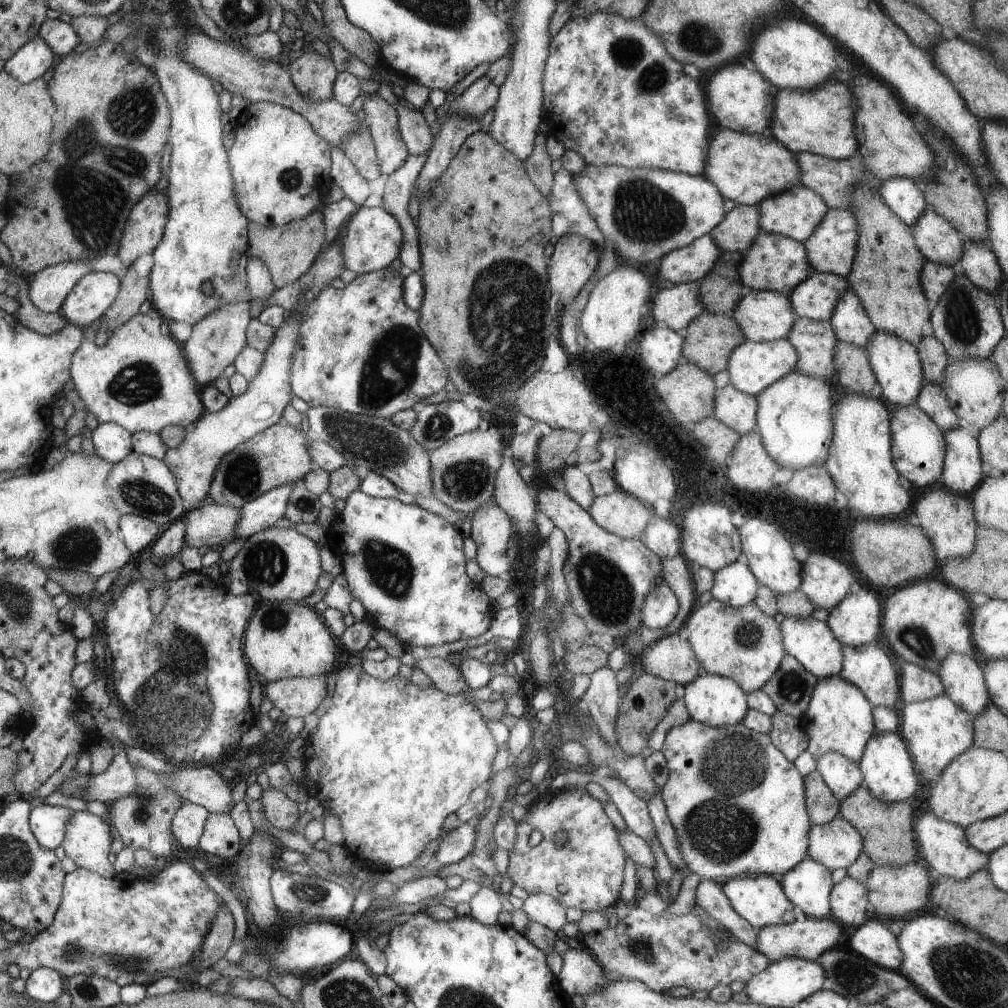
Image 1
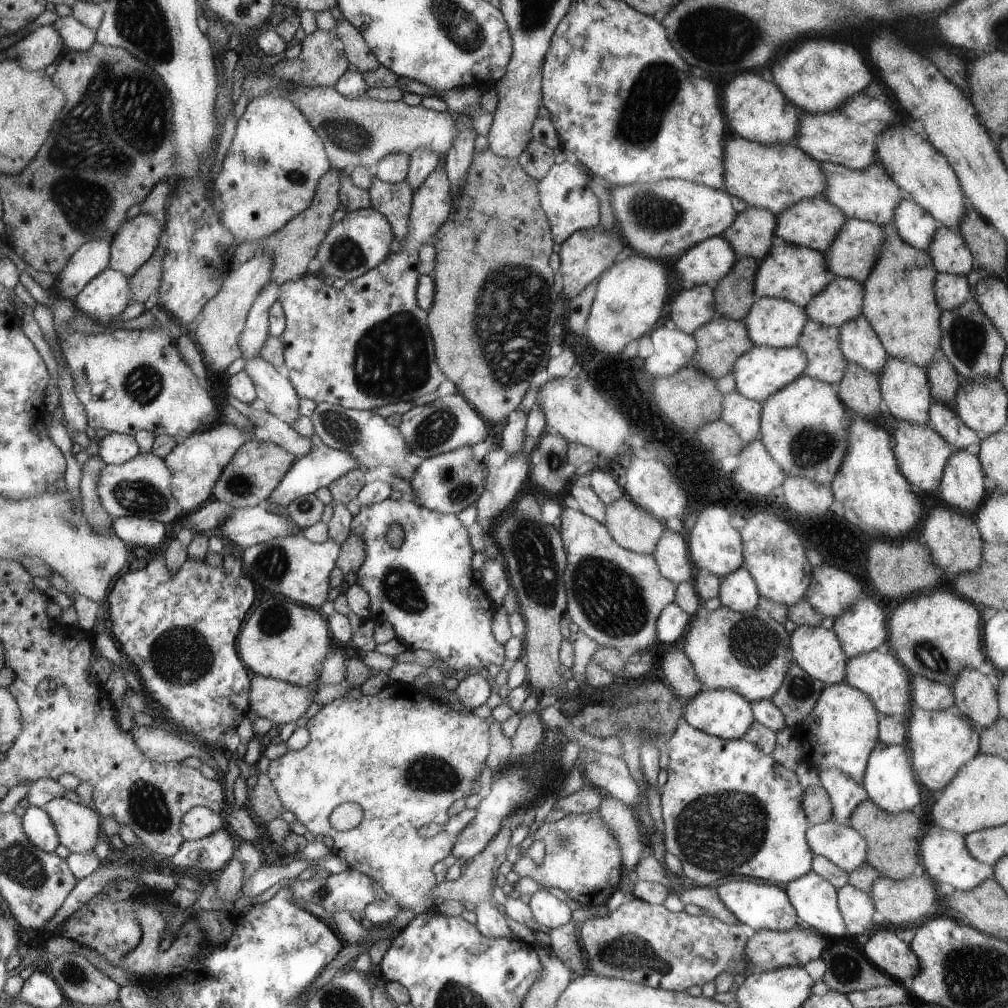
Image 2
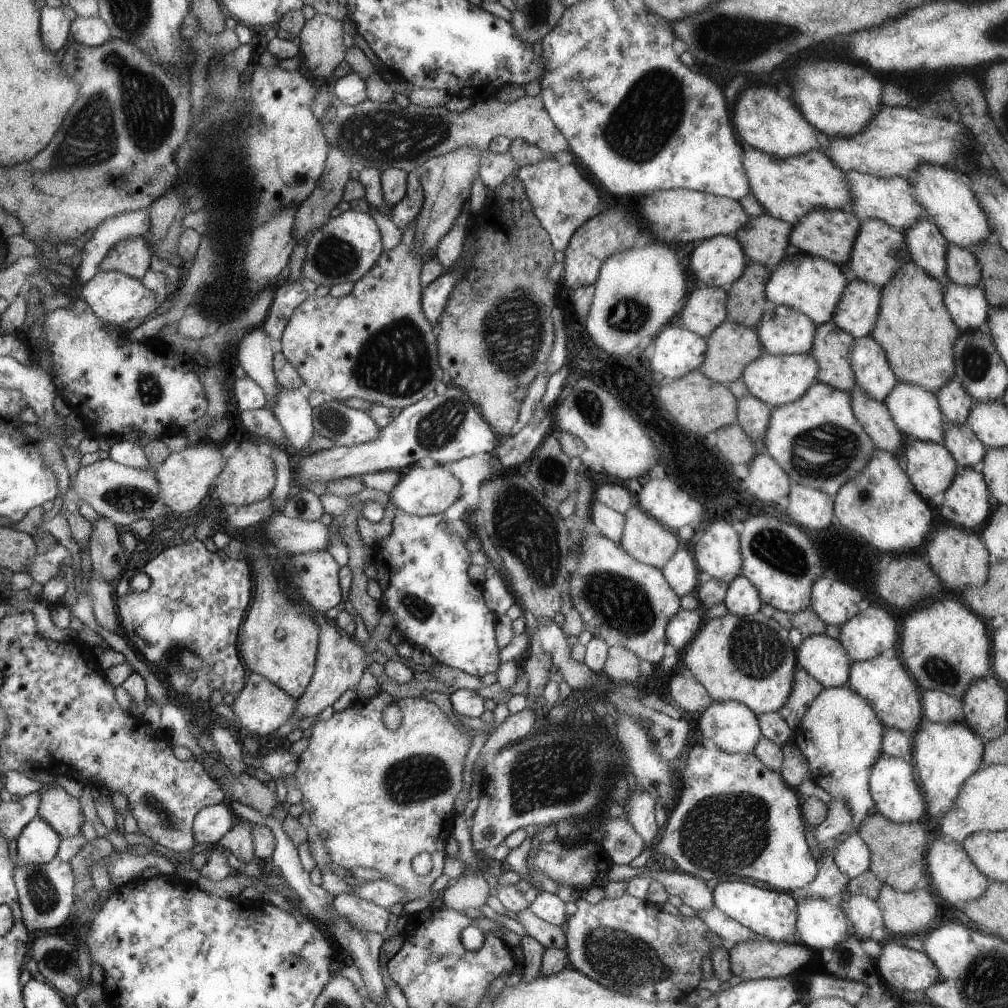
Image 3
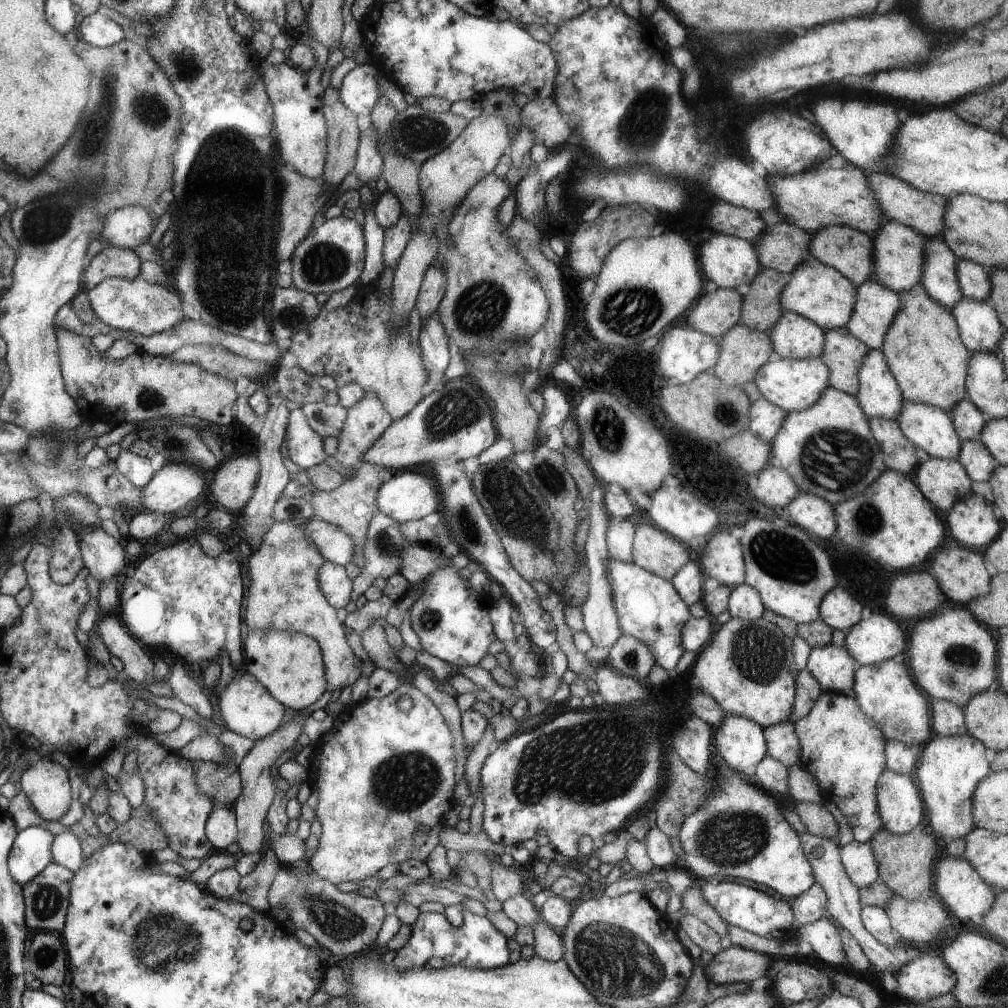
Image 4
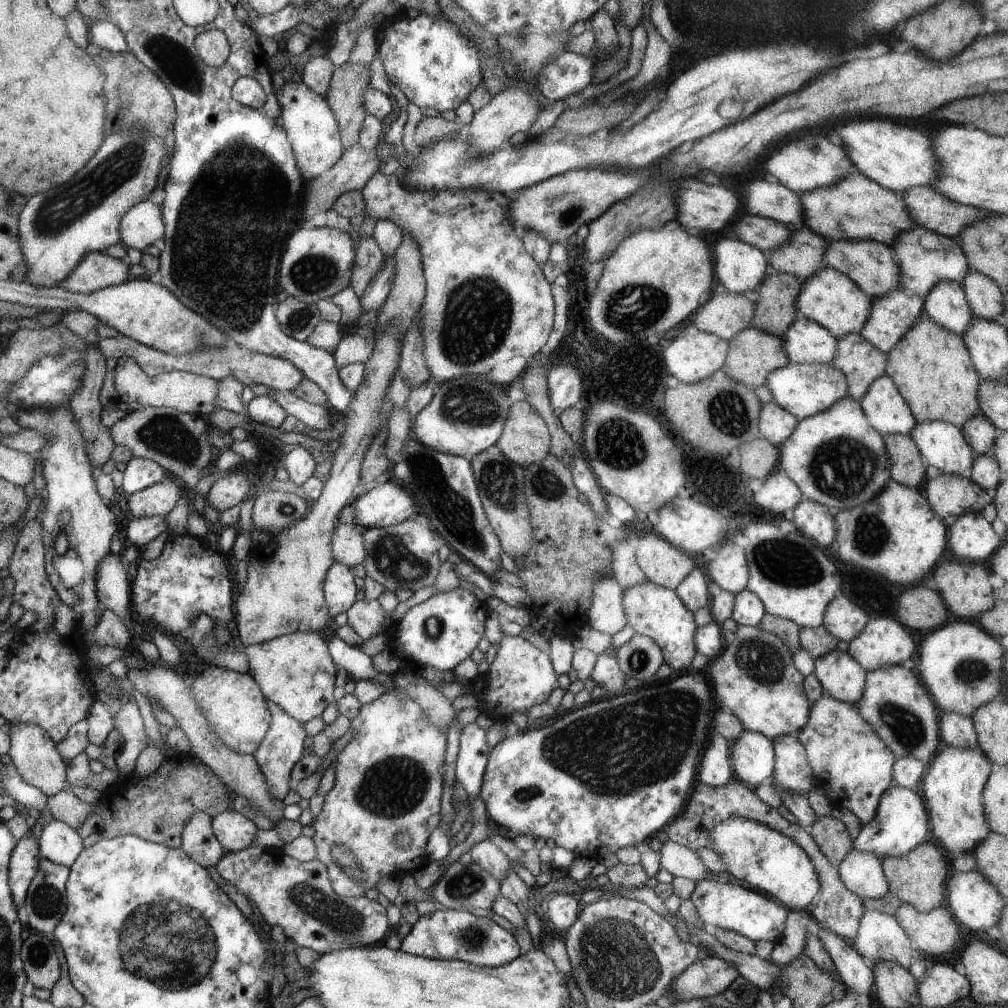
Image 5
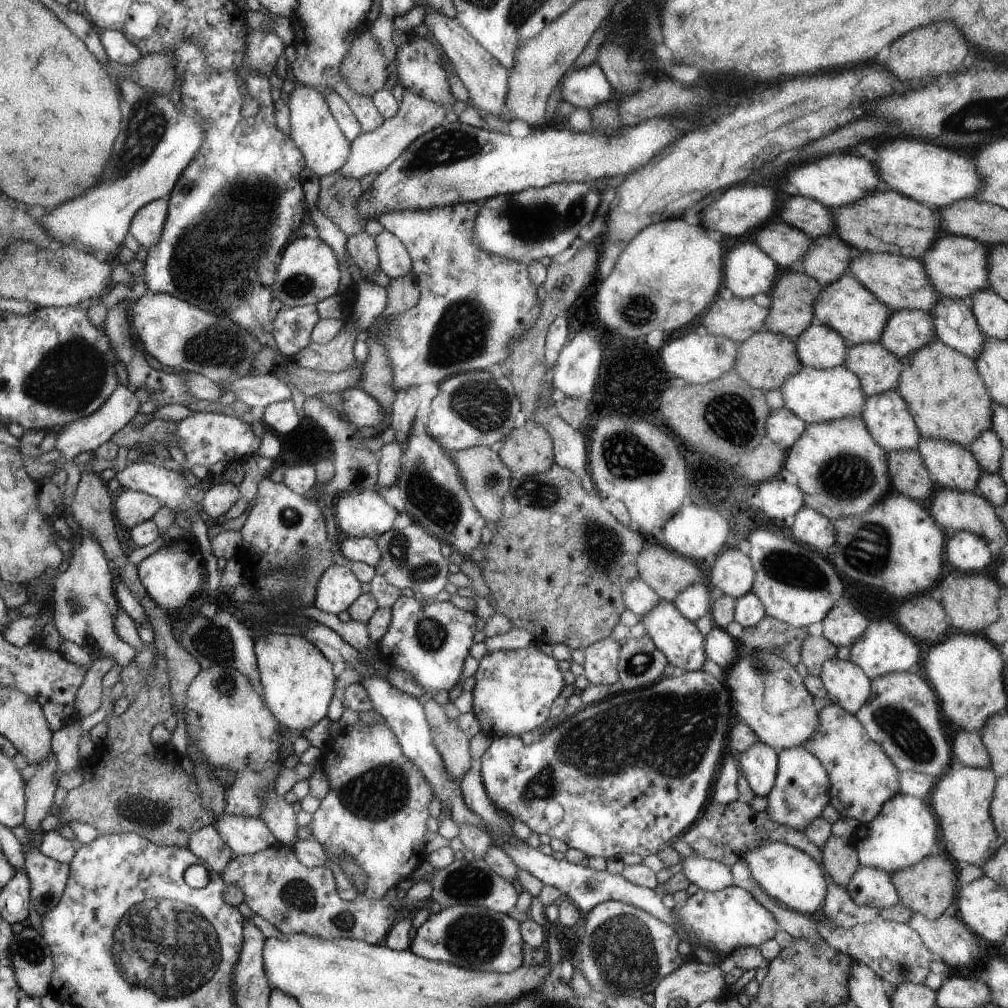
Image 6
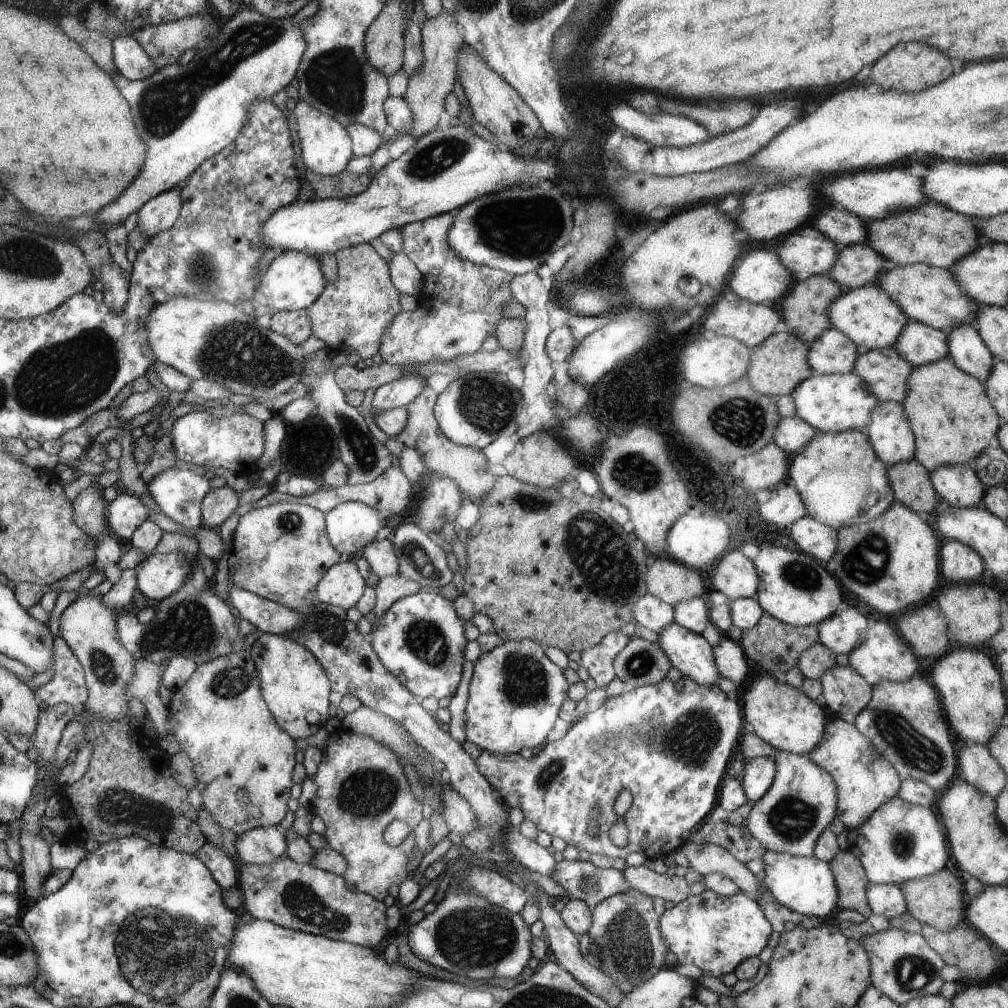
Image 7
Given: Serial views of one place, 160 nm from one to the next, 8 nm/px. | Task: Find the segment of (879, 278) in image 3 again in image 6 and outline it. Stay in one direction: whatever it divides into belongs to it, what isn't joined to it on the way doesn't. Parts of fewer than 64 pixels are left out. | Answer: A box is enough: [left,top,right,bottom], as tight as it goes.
[922,233,990,300]

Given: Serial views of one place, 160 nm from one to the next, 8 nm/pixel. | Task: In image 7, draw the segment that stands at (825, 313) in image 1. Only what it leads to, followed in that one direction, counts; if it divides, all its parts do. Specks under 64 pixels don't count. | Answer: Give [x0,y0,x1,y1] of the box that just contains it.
[894,322,948,368]

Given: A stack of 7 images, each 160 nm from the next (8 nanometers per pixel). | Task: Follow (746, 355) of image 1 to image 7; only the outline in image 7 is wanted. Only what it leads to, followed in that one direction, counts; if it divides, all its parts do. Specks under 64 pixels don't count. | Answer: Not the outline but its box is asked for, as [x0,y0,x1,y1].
[791,372,880,434]

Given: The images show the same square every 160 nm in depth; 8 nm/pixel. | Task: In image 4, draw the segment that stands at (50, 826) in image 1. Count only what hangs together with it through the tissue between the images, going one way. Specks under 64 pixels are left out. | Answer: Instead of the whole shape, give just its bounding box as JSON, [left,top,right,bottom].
[9,824,55,886]

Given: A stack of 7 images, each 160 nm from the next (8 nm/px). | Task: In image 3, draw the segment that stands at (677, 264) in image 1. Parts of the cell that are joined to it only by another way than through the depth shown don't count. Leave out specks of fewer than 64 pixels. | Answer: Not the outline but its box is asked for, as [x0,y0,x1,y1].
[690,235,748,287]

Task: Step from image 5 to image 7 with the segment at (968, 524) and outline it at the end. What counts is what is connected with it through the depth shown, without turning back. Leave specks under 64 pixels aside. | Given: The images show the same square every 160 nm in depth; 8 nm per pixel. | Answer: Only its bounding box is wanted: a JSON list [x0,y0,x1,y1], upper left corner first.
[938,540,985,585]

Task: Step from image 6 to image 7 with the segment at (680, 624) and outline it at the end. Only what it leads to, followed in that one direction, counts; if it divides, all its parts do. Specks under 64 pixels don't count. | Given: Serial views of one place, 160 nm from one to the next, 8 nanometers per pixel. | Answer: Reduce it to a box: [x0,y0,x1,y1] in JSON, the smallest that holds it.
[657,621,721,686]

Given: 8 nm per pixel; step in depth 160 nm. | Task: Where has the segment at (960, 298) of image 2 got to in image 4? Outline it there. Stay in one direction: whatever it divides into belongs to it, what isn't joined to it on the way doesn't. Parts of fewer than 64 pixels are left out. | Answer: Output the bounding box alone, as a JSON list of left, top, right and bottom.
[951,297,1006,352]

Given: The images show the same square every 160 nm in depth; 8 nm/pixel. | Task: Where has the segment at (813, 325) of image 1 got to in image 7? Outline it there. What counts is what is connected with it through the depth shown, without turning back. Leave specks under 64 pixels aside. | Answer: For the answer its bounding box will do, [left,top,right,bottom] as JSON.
[853,346,914,404]

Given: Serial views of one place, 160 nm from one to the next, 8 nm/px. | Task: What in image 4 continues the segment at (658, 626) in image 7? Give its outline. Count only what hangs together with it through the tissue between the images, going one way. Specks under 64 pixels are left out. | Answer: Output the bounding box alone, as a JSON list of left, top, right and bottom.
[606,517,636,561]

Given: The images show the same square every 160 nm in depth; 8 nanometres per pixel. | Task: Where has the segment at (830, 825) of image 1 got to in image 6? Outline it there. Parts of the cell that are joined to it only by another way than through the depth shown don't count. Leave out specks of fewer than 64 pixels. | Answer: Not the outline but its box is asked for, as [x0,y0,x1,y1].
[847,866,901,911]

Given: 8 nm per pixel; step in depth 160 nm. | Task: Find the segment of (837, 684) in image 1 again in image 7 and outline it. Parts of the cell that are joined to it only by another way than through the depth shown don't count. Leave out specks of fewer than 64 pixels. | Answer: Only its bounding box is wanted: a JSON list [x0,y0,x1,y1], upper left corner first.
[807,718,901,831]

